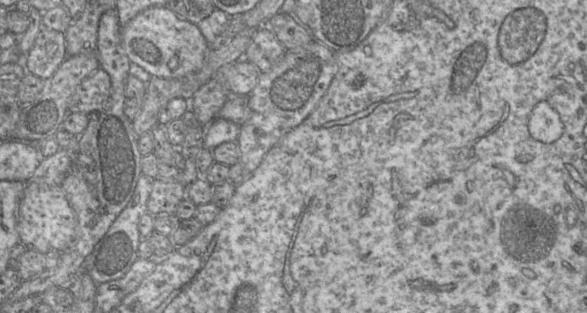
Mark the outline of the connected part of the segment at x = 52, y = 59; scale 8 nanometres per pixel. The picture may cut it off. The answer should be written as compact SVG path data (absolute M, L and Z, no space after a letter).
M41 29L28 53L26 71L43 80L48 79L67 57L64 33Z

